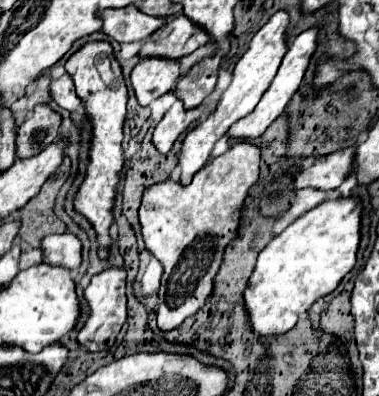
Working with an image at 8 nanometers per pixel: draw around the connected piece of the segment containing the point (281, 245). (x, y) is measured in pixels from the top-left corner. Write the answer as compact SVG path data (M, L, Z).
M337 198L337 200L325 200L313 210L299 216L293 224L289 224L279 236L275 236L259 254L257 266L247 282L247 288L243 292L245 298L245 310L249 316L249 328L255 336L267 338L267 336L279 336L291 330L299 316L305 314L311 304L317 298L327 296L337 288L341 278L355 266L355 256L359 248L359 234L361 230L361 206L355 198Z

